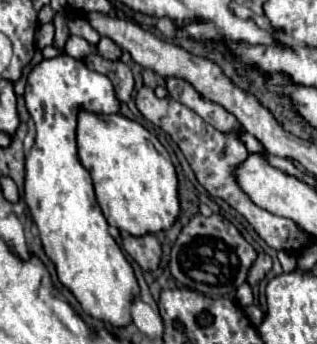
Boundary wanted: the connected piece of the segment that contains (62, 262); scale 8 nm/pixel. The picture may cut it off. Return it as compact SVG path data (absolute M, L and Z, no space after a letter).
M60 54L56 58L42 60L40 64L32 68L32 72L28 74L24 98L26 98L28 112L36 122L36 142L30 154L26 156L26 188L24 188L26 194L24 198L28 204L30 216L38 228L44 252L56 268L60 284L74 294L74 298L80 302L82 310L90 318L124 328L132 324L130 308L132 308L132 302L140 296L140 286L136 282L130 262L124 258L116 240L108 234L108 222L102 216L102 210L98 208L94 188L92 188L92 178L88 172L84 172L84 166L80 164L78 152L76 152L76 114L78 110L84 108L94 114L116 114L120 108L120 102L114 94L114 88L104 74L90 70L82 60L76 60L68 54Z

